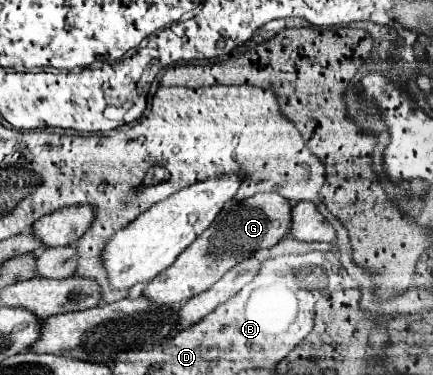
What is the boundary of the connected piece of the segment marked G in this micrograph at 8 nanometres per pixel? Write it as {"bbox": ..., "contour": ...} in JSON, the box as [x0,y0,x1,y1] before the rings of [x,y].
{"bbox":[143,193,291,307],"contour":[[[259,193],[245,201],[231,201],[217,215],[217,221],[213,221],[213,225],[209,225],[209,229],[205,229],[205,233],[201,233],[201,237],[197,237],[197,241],[193,241],[193,245],[189,245],[189,249],[185,249],[169,269],[165,269],[165,273],[159,273],[147,283],[143,297],[155,305],[177,307],[207,291],[231,267],[253,257],[259,249],[273,247],[281,237],[285,237],[289,231],[289,213],[291,205],[277,193]]]}

